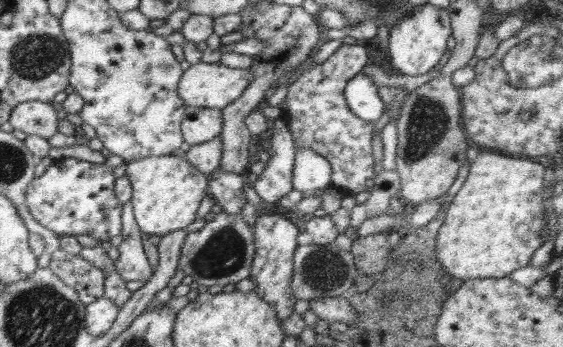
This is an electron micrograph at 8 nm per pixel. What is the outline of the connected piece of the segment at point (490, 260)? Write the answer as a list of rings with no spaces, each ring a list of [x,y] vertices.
[[[482,150],[472,161],[466,180],[450,203],[436,237],[436,253],[441,266],[458,279],[509,276],[516,269],[530,265],[534,251],[542,245],[540,231],[544,219],[544,171],[546,163],[526,157],[508,157],[497,151]]]

